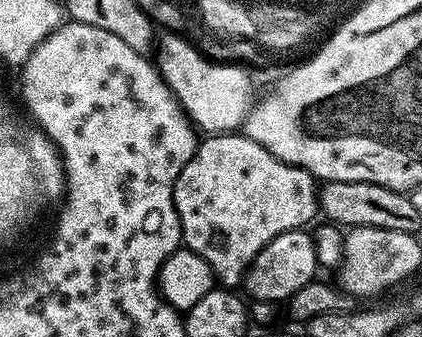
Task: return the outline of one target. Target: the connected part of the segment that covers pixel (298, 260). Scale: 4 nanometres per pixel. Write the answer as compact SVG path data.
M306 229L281 232L281 236L273 236L261 252L247 266L243 276L242 289L247 289L246 297L257 302L274 302L283 304L290 300L305 284L316 281L315 270L320 269L315 251L315 240Z

